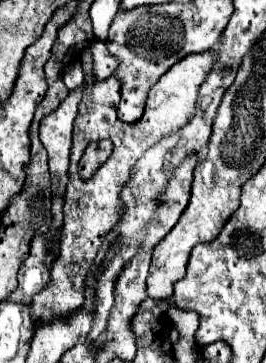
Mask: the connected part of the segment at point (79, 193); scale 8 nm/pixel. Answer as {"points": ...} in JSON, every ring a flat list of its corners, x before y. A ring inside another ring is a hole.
{"points":[[202,52,202,54,190,54,182,58,178,64,174,64,150,88,144,116,134,124,126,124,116,116,116,108,120,102,120,80,116,80,114,76,96,82,90,90,90,96,84,92,80,100,78,116,74,120,74,136,72,136,72,152,70,152,70,182,64,198,64,226,60,232,60,252,52,262,48,286,32,298,32,314,36,316,36,324,40,324,40,320,52,320,52,316,68,316,68,312,76,312,76,308,84,304,84,280,90,272,90,266,100,246,106,240,106,234,116,226,118,210,120,210,120,190,130,176,130,168,152,144,168,136,168,132,182,128,186,120,192,118,194,104,198,98,198,88,214,62,216,62,214,52],[102,138,110,138,114,142,114,152,108,158,108,162,96,170,92,180,82,182,82,178,78,176,78,160,90,142]]}

